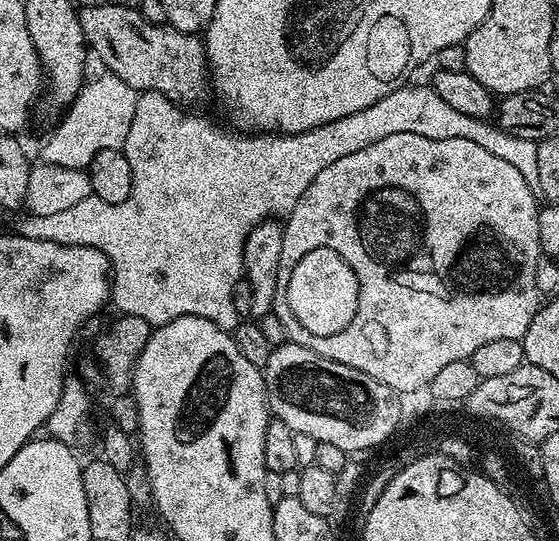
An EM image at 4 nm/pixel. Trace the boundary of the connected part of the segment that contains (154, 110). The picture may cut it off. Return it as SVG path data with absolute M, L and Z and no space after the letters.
M411 86L398 87L381 101L373 101L373 105L349 117L329 121L309 131L296 135L255 133L250 137L226 135L205 120L186 115L183 112L186 110L167 95L144 91L137 101L137 113L133 113L133 125L129 125L129 137L125 137L121 148L133 173L131 196L123 203L106 203L90 197L53 216L28 214L27 220L17 227L18 234L30 239L104 251L113 268L109 299L113 307L115 303L116 312L141 317L152 325L162 325L182 315L196 315L213 321L231 333L241 322L233 303L233 293L245 275L243 250L247 244L247 234L259 223L279 217L275 215L283 217L290 213L305 189L309 189L313 177L317 177L325 165L333 165L333 161L341 161L341 157L349 157L349 153L357 153L357 149L365 149L385 137L393 137L393 133L417 133L421 137L434 139L473 141L481 145L481 149L489 149L493 157L509 161L509 165L513 165L513 169L525 177L536 197L542 196L541 176L537 170L539 143L536 140L513 137L513 133L505 133L494 122L457 113L457 109L437 95L434 86Z

